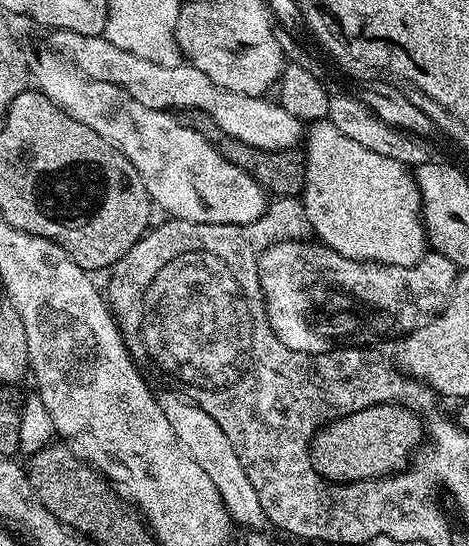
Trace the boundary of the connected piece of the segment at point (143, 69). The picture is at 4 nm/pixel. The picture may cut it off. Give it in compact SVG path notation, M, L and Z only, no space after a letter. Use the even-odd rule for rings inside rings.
M56 29L50 36L50 47L74 65L83 76L125 90L125 94L137 98L141 106L162 112L174 110L176 113L205 110L205 114L217 122L224 136L232 136L266 152L286 152L294 149L298 140L300 143L304 139L304 121L289 114L278 102L270 104L263 96L246 96L225 90L214 84L206 74L201 74L197 66L186 62L180 62L177 66L157 66L157 62L145 62L145 58L137 58L137 54L129 54L129 50L114 46L103 35L77 34L76 31Z

